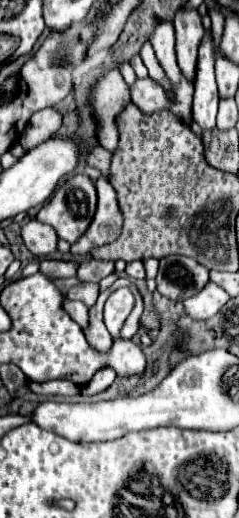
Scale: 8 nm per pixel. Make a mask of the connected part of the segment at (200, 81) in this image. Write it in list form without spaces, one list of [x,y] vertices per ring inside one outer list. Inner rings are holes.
[[[206,32],[206,38],[198,48],[198,66],[194,76],[194,100],[192,100],[194,120],[204,130],[216,128],[218,90],[214,80],[214,54],[216,54],[216,44],[210,32]]]

